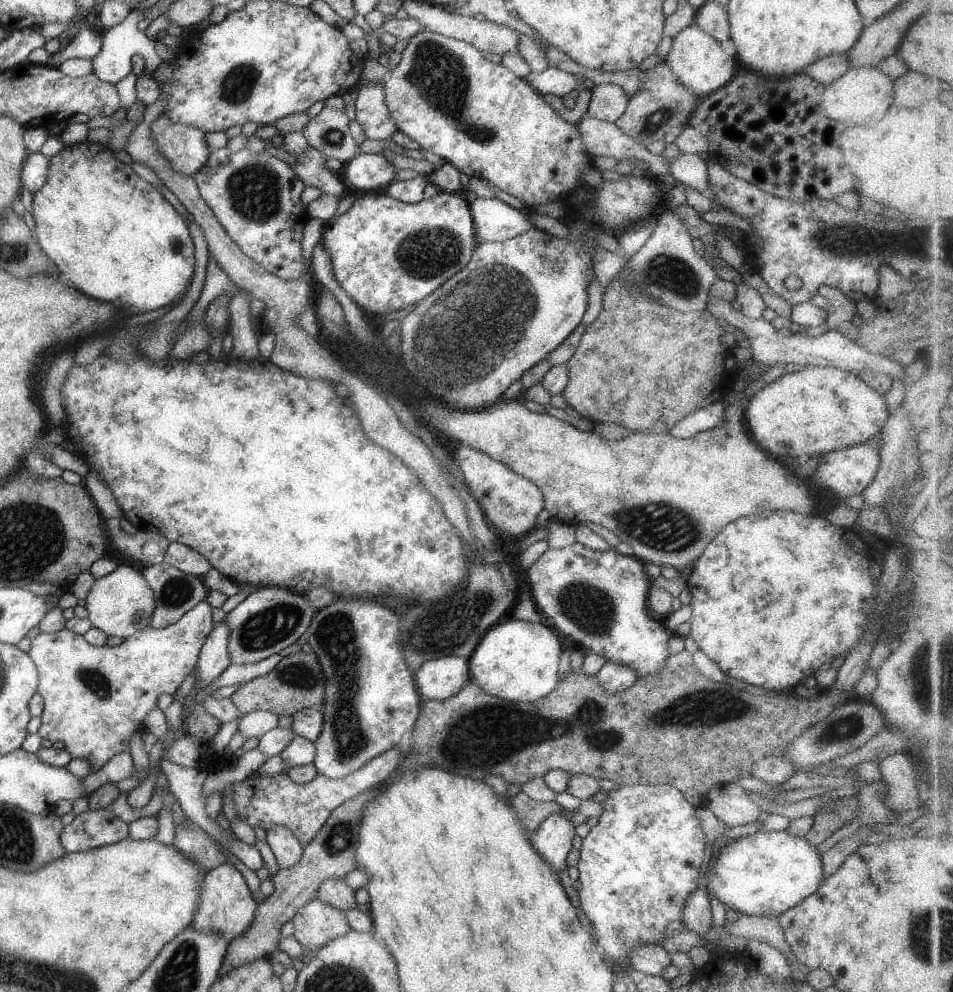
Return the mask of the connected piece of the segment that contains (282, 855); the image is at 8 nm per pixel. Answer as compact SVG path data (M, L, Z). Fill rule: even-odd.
M270 826L266 834L266 842L272 849L280 869L290 868L302 858L304 846L288 828Z

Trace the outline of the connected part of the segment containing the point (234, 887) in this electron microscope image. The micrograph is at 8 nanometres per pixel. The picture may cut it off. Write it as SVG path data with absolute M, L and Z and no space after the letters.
M232 864L216 866L206 873L200 891L200 902L194 912L192 928L204 934L220 934L230 942L252 924L258 904L252 897L244 876Z

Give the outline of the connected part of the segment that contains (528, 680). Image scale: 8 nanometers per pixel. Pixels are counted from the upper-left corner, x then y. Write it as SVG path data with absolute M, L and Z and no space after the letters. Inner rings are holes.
M511 618L492 625L469 657L472 681L486 694L510 702L536 702L556 688L563 646L544 624Z

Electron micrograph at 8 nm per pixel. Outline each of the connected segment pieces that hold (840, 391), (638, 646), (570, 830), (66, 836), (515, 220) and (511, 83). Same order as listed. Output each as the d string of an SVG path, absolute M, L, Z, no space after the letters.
M809 366L777 378L756 391L744 410L752 440L763 451L797 460L866 443L870 437L881 432L889 417L883 395L872 390L866 382L862 382L857 374L831 366Z
M576 542L563 549L546 550L529 566L526 574L539 611L552 620L560 634L568 636L570 641L573 640L576 646L586 652L600 654L608 662L626 664L636 670L638 678L646 678L666 666L666 660L670 658L668 640L672 634L666 630L663 620L649 612L647 600L652 580L645 571L645 565L640 559L619 554L612 548L600 552Z
M554 812L538 826L538 830L529 833L532 848L550 864L554 874L564 870L566 856L572 850L576 826L572 824L572 812Z
M108 809L88 810L68 825L60 835L68 853L86 852L93 848L120 842L129 836L129 825Z
M477 197L469 207L476 226L478 243L504 242L532 230L532 227L537 228L526 214L496 197Z
M427 30L414 34L412 38L409 38L406 48L401 53L401 60L398 62L398 66L391 69L386 77L384 92L391 117L394 119L399 130L408 138L415 140L424 150L428 150L432 154L438 154L446 162L452 163L461 174L484 179L494 184L494 187L499 188L502 192L518 198L523 204L533 209L546 204L548 201L560 201L564 196L568 196L572 190L577 188L579 182L584 182L585 171L591 170L594 167L592 158L584 150L584 142L582 142L582 136L580 136L577 124L570 123L558 115L554 108L545 102L543 95L537 93L523 78L520 78L505 66L487 60L483 52L480 52L475 46L467 42L446 38L446 36Z

